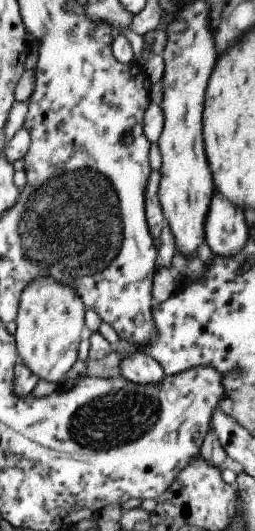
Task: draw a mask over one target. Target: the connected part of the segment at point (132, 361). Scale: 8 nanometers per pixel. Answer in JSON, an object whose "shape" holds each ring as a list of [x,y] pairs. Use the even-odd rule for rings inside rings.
{"shape":[[[139,350],[120,358],[120,374],[137,384],[157,384],[165,376],[162,366],[145,351]]]}

